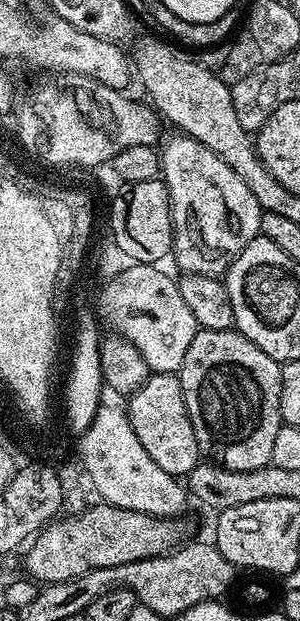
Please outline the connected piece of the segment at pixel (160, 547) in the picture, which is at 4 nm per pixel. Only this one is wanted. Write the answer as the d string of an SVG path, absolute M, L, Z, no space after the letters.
M96 504L90 509L83 510L78 517L62 516L60 519L54 520L32 538L31 544L24 550L24 553L26 552L25 569L29 572L26 574L32 580L45 585L63 583L75 579L79 575L87 575L87 571L92 569L119 567L123 563L135 563L139 559L160 557L162 553L170 552L174 548L174 522L172 520L158 519L146 513L115 507L114 505Z

